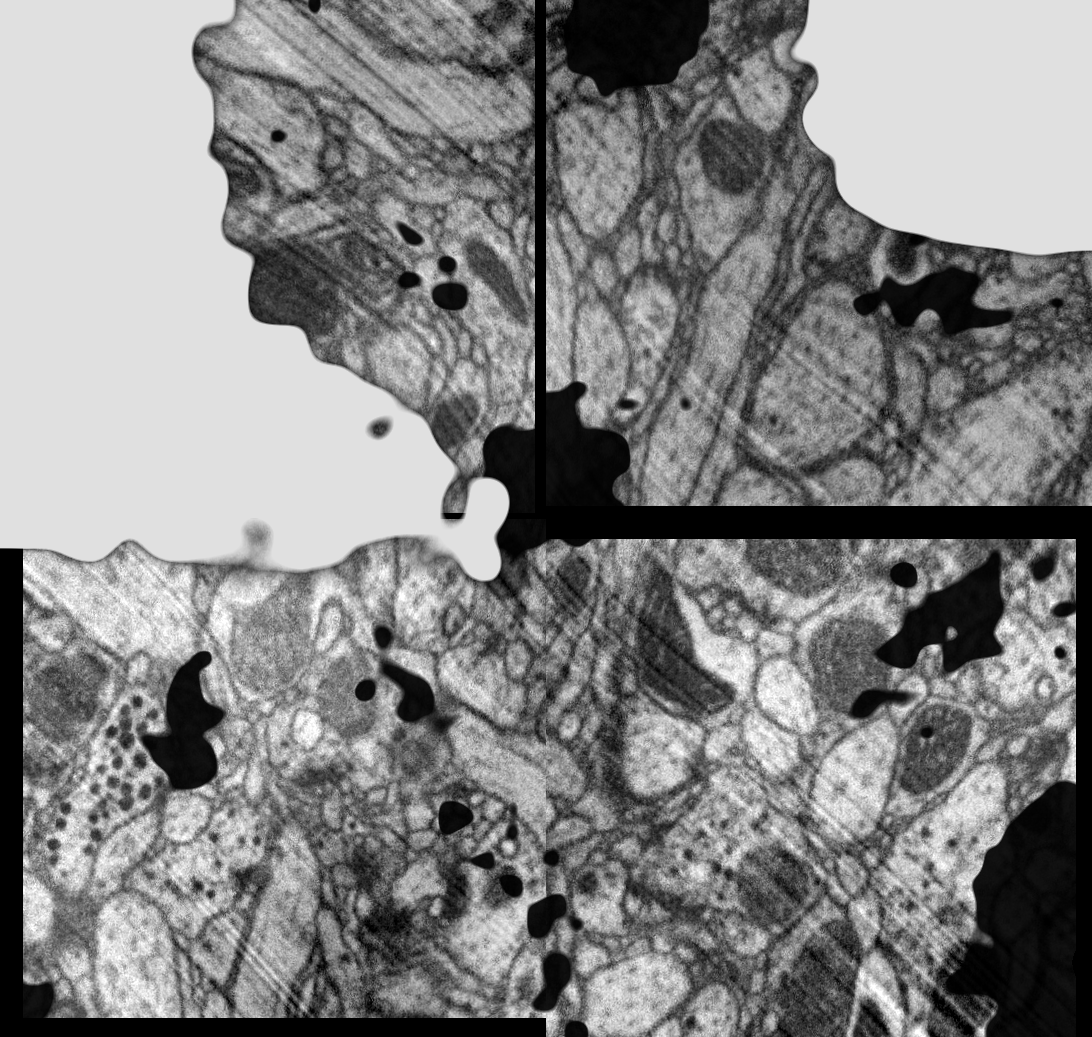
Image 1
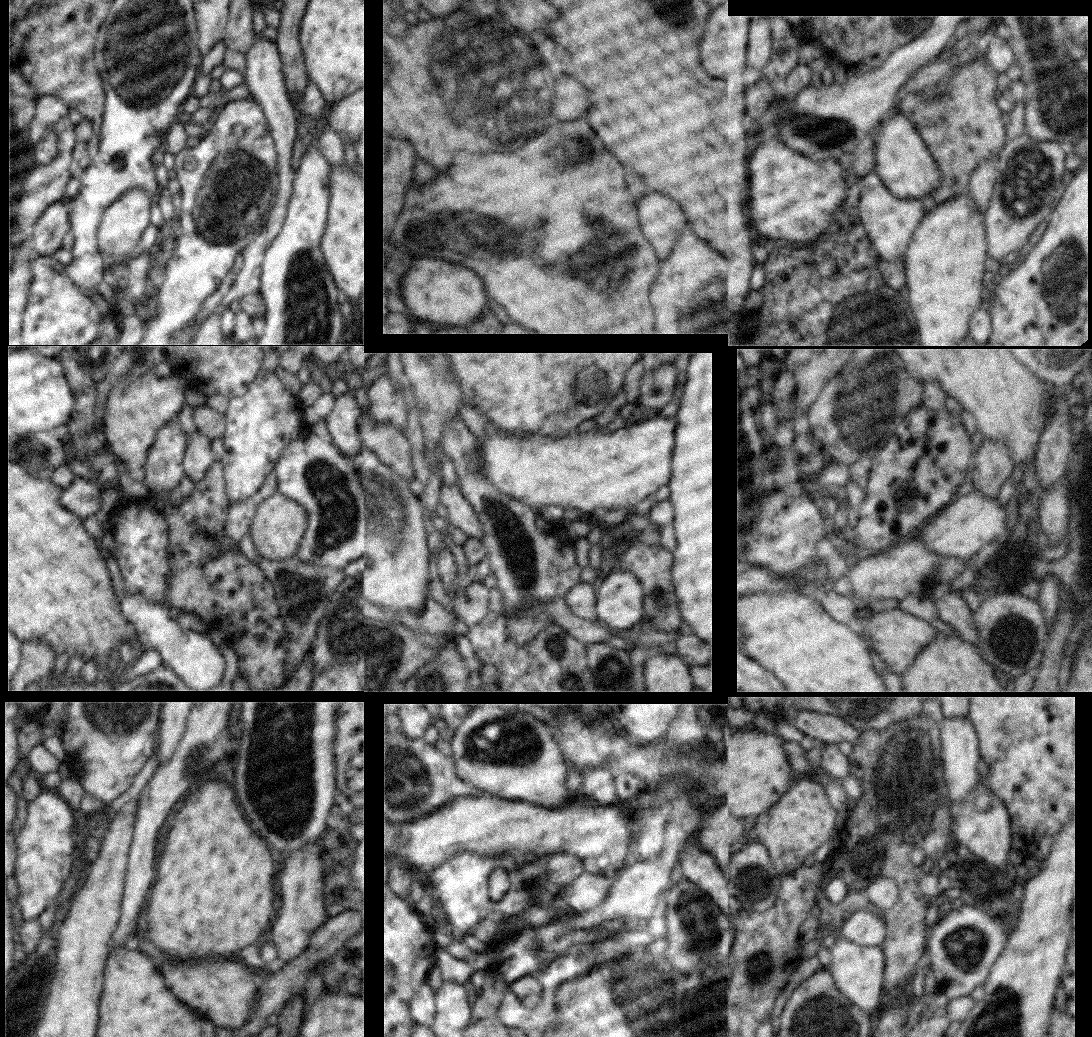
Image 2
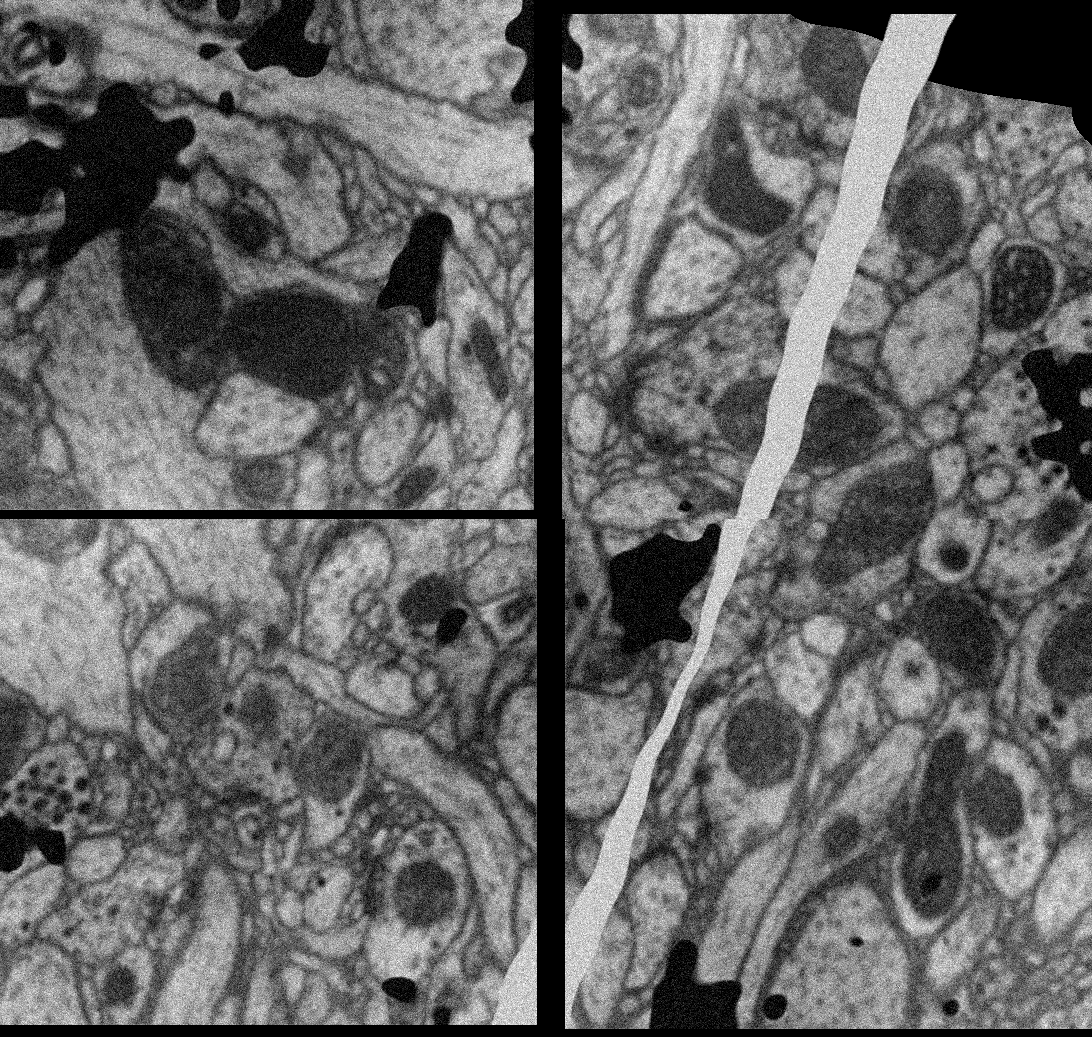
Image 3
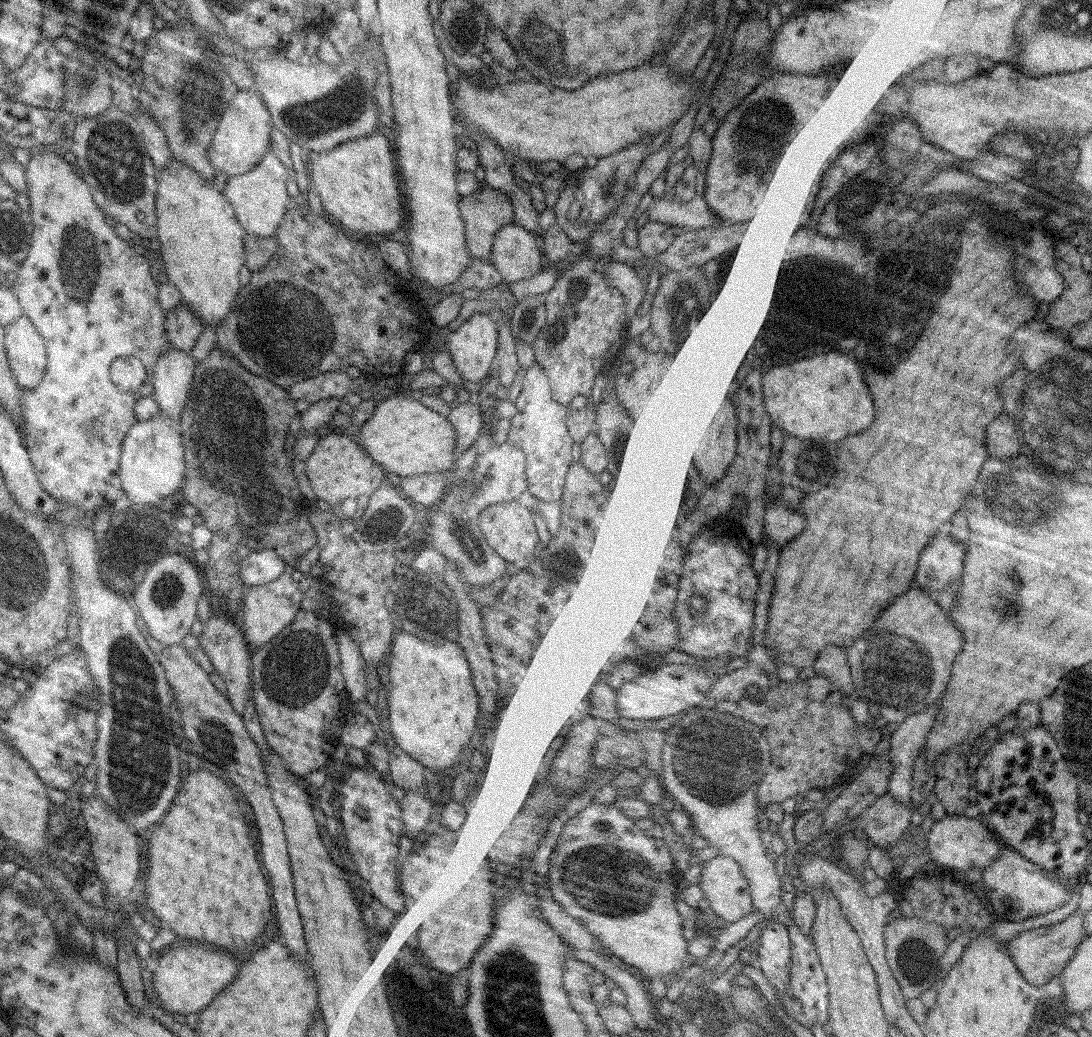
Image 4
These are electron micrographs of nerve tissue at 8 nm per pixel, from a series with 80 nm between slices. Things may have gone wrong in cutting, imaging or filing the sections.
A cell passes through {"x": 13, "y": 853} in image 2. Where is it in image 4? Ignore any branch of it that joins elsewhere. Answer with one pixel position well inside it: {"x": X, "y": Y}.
{"x": 416, "y": 807}

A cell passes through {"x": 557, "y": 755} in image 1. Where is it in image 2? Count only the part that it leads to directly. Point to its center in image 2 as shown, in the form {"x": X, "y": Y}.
{"x": 653, "y": 564}

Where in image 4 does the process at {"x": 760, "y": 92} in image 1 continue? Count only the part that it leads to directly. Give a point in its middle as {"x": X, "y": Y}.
{"x": 269, "y": 608}

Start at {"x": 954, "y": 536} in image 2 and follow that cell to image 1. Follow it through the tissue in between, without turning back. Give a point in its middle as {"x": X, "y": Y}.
{"x": 183, "y": 816}

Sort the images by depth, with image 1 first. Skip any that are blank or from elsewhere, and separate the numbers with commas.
1, 3, 4, 2

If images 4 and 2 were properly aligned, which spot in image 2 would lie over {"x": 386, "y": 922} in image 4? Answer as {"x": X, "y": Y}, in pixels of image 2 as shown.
{"x": 28, "y": 942}

